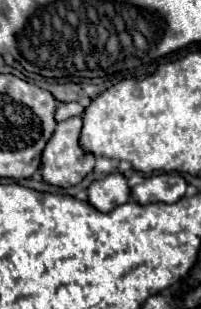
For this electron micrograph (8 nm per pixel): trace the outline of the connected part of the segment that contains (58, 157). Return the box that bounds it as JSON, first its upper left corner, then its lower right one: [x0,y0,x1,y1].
[39,117,95,187]

